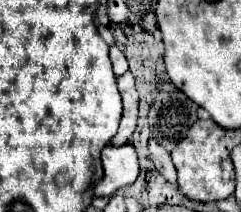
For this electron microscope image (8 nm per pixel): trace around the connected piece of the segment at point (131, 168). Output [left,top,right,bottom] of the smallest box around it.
[93,144,139,196]

